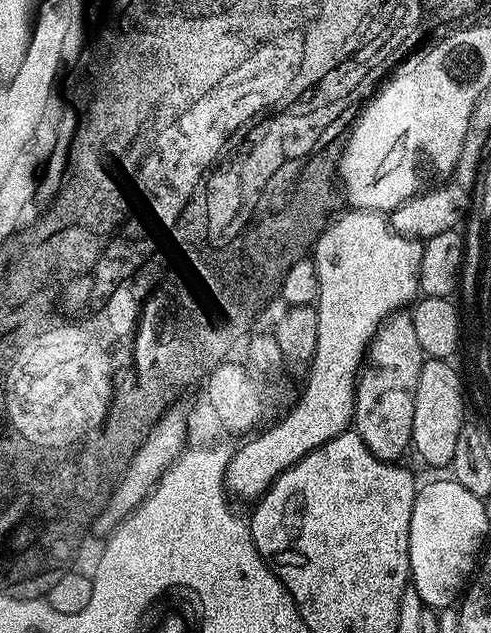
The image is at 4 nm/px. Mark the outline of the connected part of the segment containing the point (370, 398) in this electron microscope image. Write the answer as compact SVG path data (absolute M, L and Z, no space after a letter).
M396 313L389 316L389 318L382 323L379 327L379 332L373 337L370 347L367 348L365 356L365 362L359 373L359 382L355 385L355 418L353 420L353 431L361 442L367 446L367 451L375 459L384 459L387 465L394 464L402 457L406 451L409 451L411 447L411 438L413 437L413 405L417 405L417 381L421 381L421 369L425 362L425 356L421 349L421 344L417 341L417 332L413 329L413 321L411 320L410 314L407 313Z

